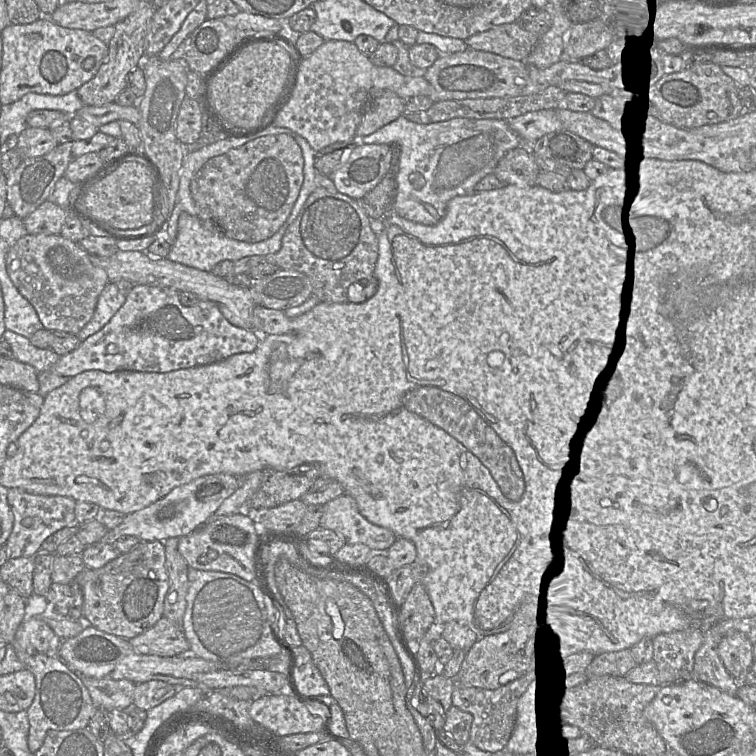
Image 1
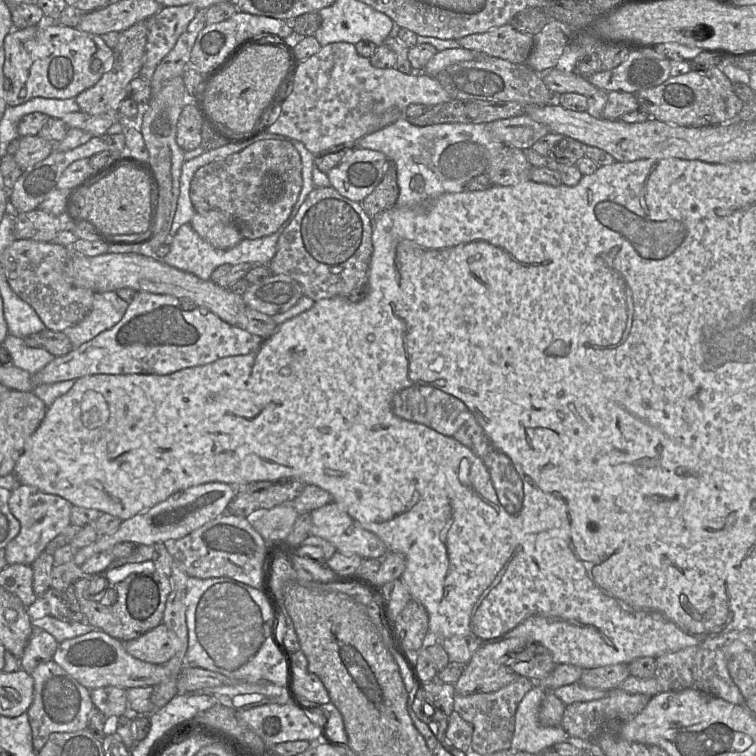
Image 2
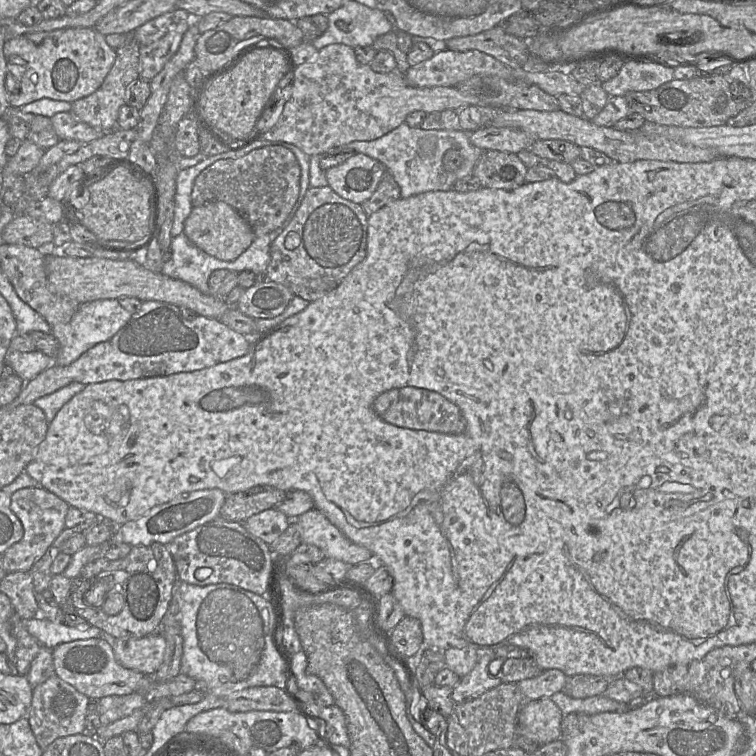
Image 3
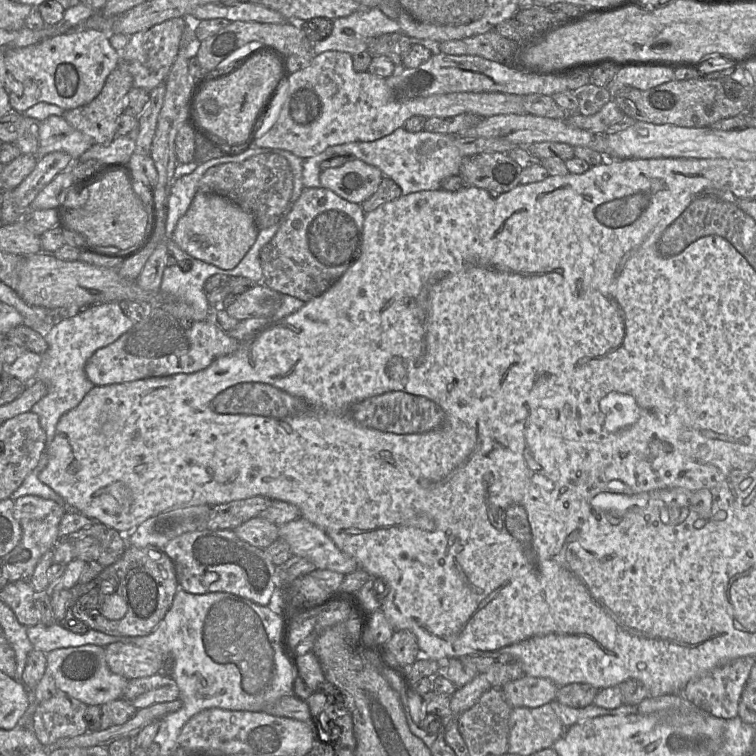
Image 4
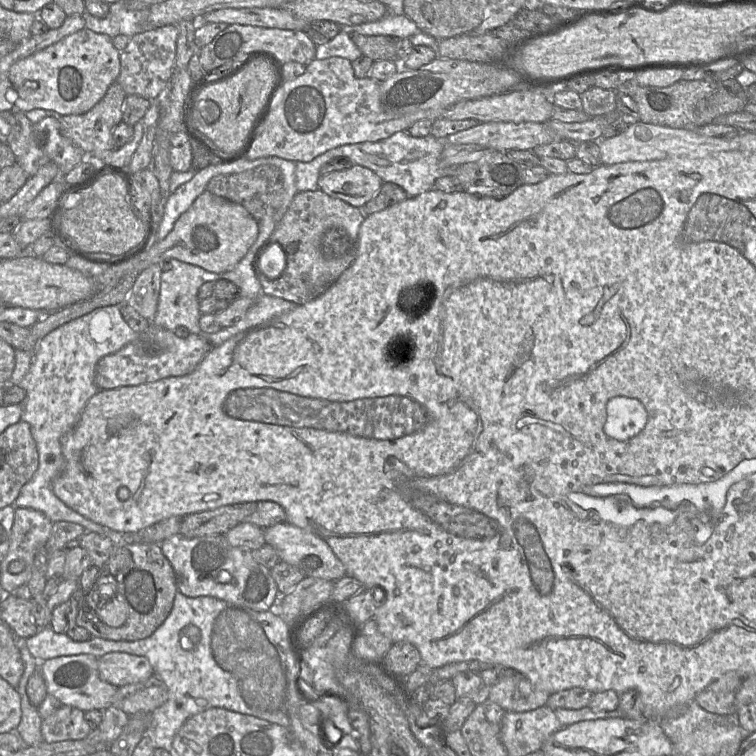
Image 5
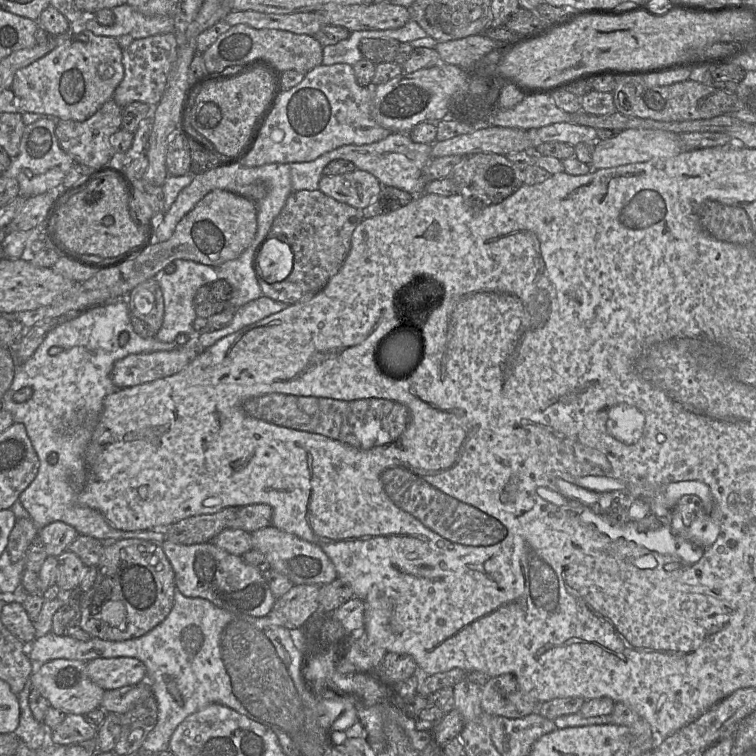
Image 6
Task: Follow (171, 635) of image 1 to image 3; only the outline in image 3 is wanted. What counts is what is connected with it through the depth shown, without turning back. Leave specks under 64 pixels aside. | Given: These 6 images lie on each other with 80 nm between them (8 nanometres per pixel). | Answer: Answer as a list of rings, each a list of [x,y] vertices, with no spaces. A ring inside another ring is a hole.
[[[160,632],[142,638],[111,639],[110,642],[121,666],[145,676],[153,676],[164,660],[166,639]]]

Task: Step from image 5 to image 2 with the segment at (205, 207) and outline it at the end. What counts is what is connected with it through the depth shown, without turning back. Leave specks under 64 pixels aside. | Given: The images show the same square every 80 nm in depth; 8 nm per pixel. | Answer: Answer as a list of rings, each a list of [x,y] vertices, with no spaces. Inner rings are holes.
[[[219,210],[196,212],[190,224],[216,249],[229,250],[244,239],[231,218]]]

